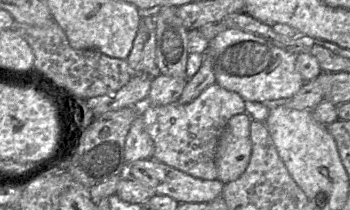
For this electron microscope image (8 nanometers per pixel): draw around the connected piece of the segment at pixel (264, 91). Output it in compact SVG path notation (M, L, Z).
M230 28L209 41L206 54L211 55L216 83L221 87L237 92L244 100L276 104L290 99L305 81L296 69L296 54L277 47L262 36L240 29Z

